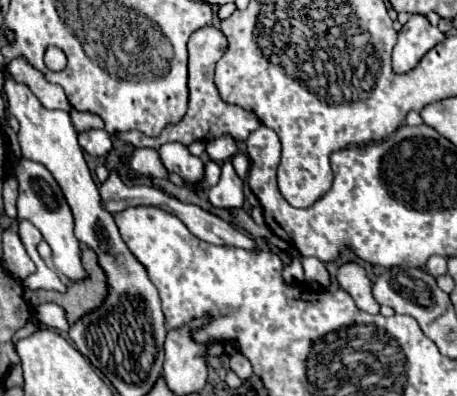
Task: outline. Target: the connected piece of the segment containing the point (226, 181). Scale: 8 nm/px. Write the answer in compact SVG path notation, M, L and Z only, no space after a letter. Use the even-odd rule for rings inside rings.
M230 159L224 161L222 165L222 175L218 185L214 185L208 191L208 201L214 207L220 209L234 209L234 207L242 207L244 203L244 191L242 191L242 179L236 175Z

